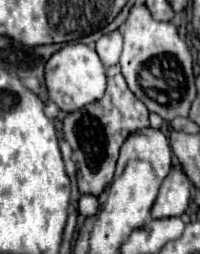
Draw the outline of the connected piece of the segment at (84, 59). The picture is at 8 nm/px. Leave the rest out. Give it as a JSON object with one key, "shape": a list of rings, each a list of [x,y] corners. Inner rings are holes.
{"shape":[[[66,43],[46,63],[46,85],[50,99],[62,111],[78,111],[80,107],[98,101],[106,91],[106,69],[98,53],[84,43]]]}

